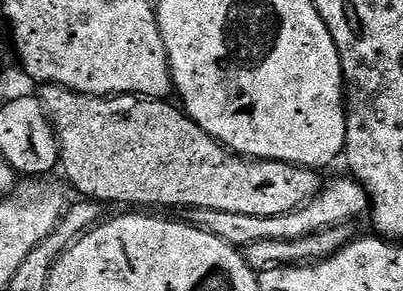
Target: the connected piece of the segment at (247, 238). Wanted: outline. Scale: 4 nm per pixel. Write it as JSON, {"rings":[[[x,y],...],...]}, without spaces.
{"rings":[[[352,177],[333,179],[322,186],[321,191],[304,207],[279,217],[246,217],[244,213],[222,213],[219,209],[192,209],[188,212],[188,222],[193,226],[227,241],[227,245],[244,249],[255,245],[255,241],[299,241],[299,237],[311,237],[323,229],[343,227],[352,224],[361,214],[370,210],[369,194],[363,185]]]}

